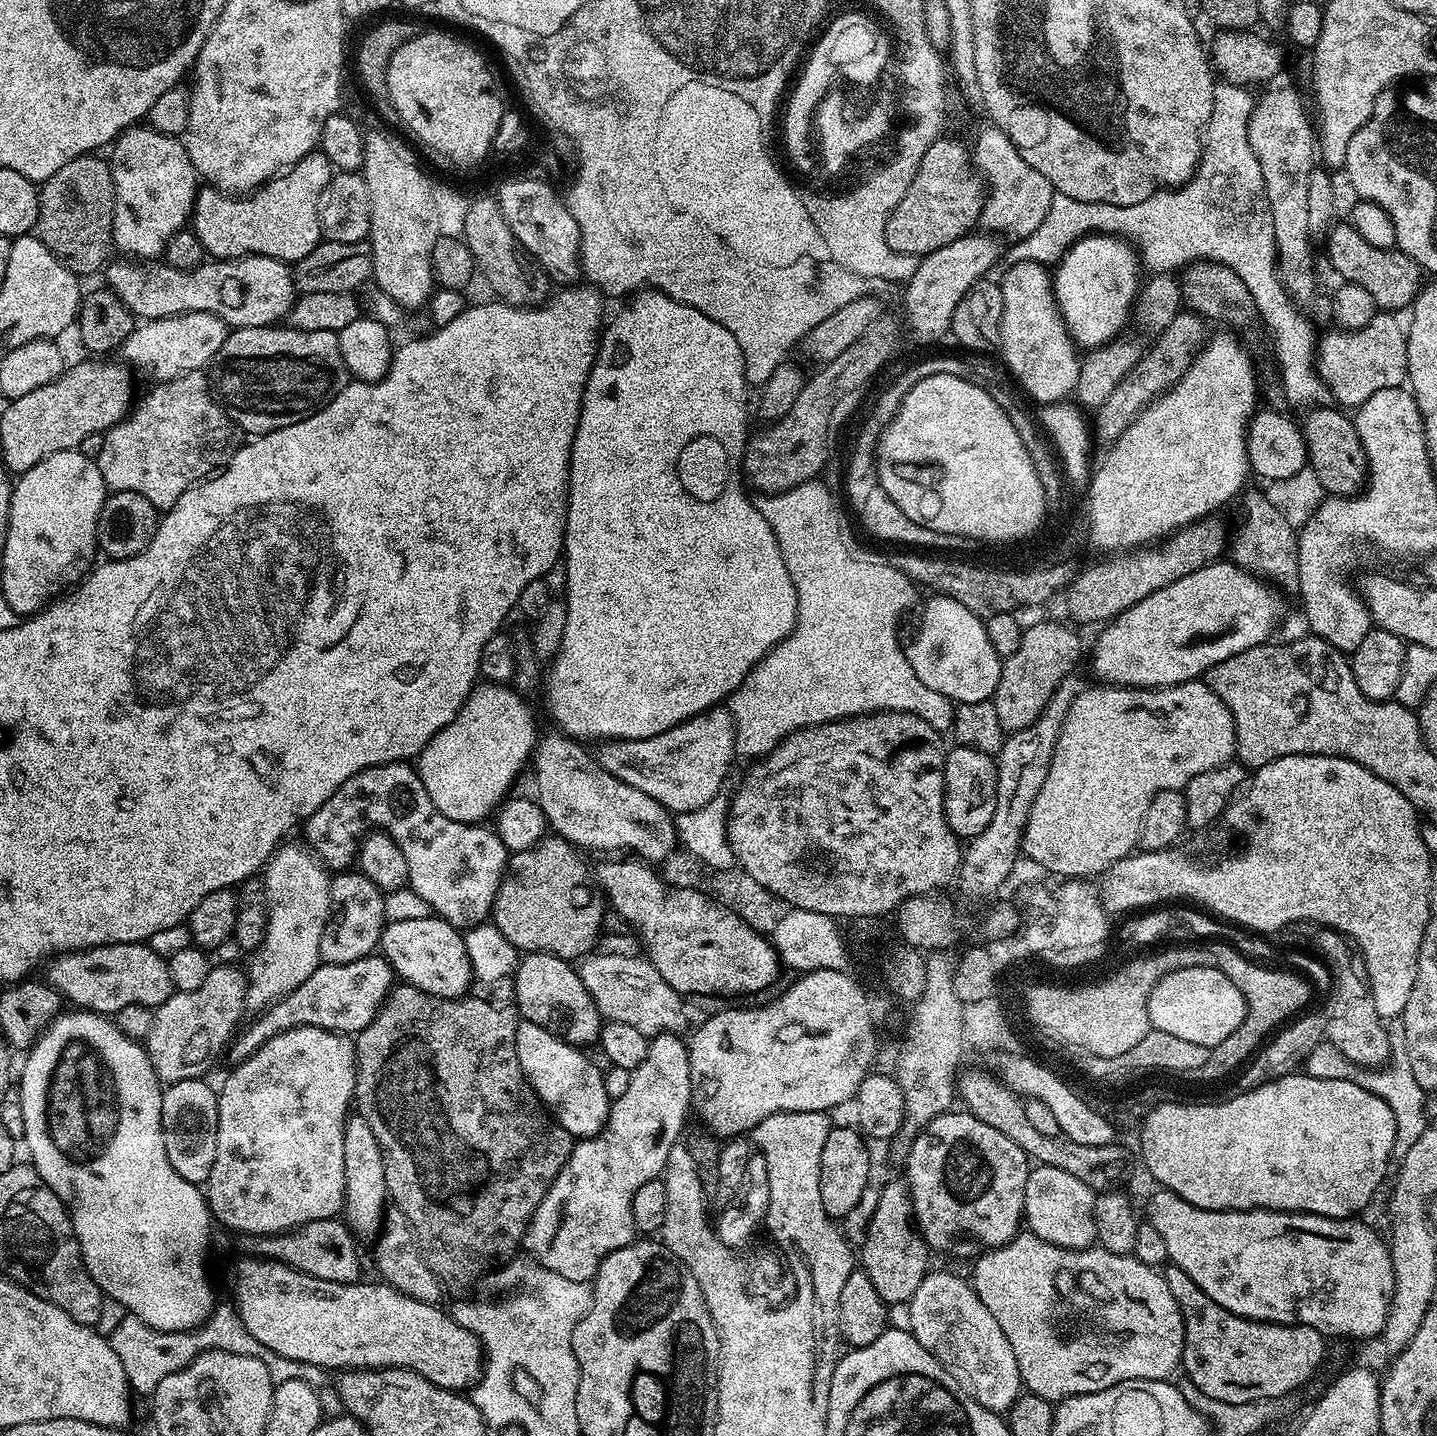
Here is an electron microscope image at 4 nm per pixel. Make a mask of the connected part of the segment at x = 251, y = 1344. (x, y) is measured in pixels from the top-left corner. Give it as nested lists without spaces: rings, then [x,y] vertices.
[[[217,1303],[207,1320],[198,1328],[191,1328],[189,1332],[163,1332],[154,1330],[142,1322],[142,1318],[126,1315],[122,1322],[115,1327],[112,1336],[112,1349],[118,1354],[118,1362],[122,1362],[122,1370],[126,1370],[129,1389],[137,1397],[151,1397],[152,1392],[166,1378],[166,1374],[174,1374],[182,1370],[194,1358],[210,1350],[226,1350],[234,1354],[246,1354],[247,1356],[262,1357],[264,1365],[270,1370],[273,1381],[282,1380],[305,1380],[307,1384],[319,1385],[321,1369],[312,1364],[304,1364],[300,1360],[291,1360],[285,1356],[277,1356],[275,1352],[266,1351],[242,1326],[242,1318],[238,1314],[235,1303]]]

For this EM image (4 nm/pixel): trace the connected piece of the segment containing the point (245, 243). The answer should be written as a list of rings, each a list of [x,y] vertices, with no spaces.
[[[317,150],[254,192],[225,194],[219,188],[201,187],[192,207],[191,231],[195,232],[198,242],[202,242],[205,253],[217,260],[265,256],[297,262],[314,251],[322,240],[320,202],[333,175],[330,158]]]

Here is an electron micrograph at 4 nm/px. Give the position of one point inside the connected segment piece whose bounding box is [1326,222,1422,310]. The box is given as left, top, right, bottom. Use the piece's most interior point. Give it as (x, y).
(1390, 277)

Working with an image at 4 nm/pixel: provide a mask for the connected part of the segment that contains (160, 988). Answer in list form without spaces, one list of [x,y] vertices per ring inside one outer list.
[[[147,943],[107,944],[83,948],[80,952],[61,952],[47,961],[46,983],[60,991],[69,1005],[80,1010],[114,1014],[126,1006],[160,1007],[173,994],[170,970],[165,957],[158,955]]]

